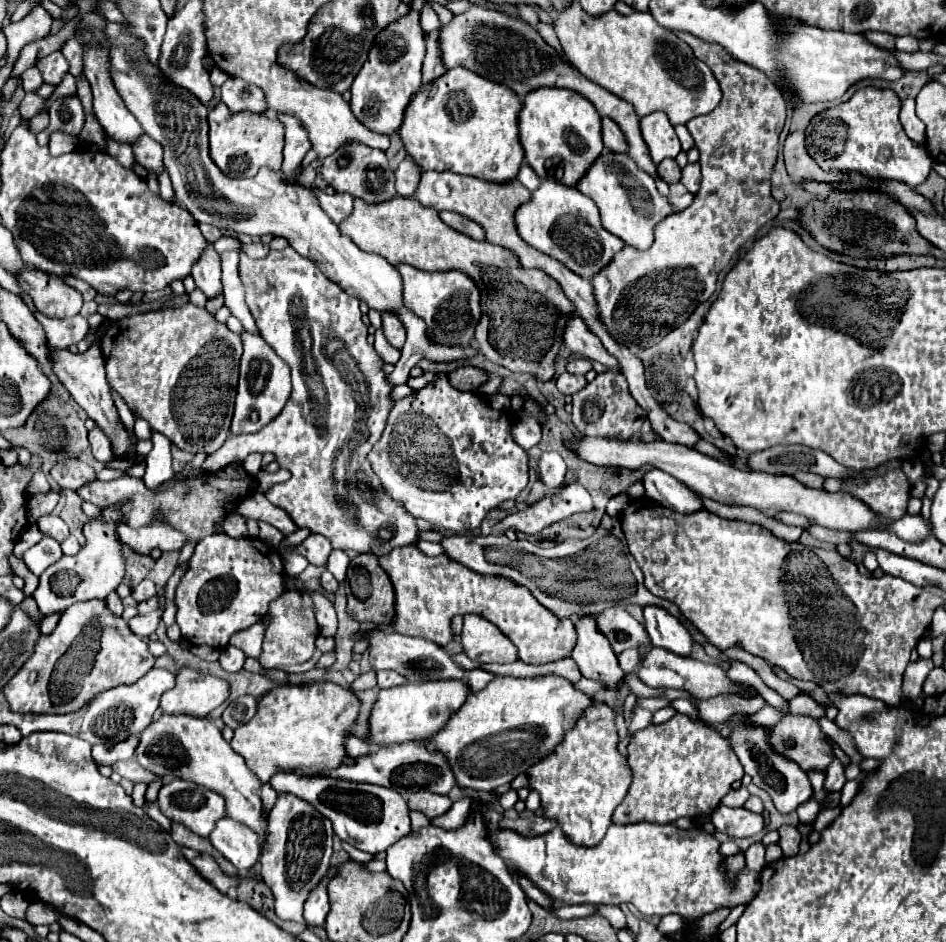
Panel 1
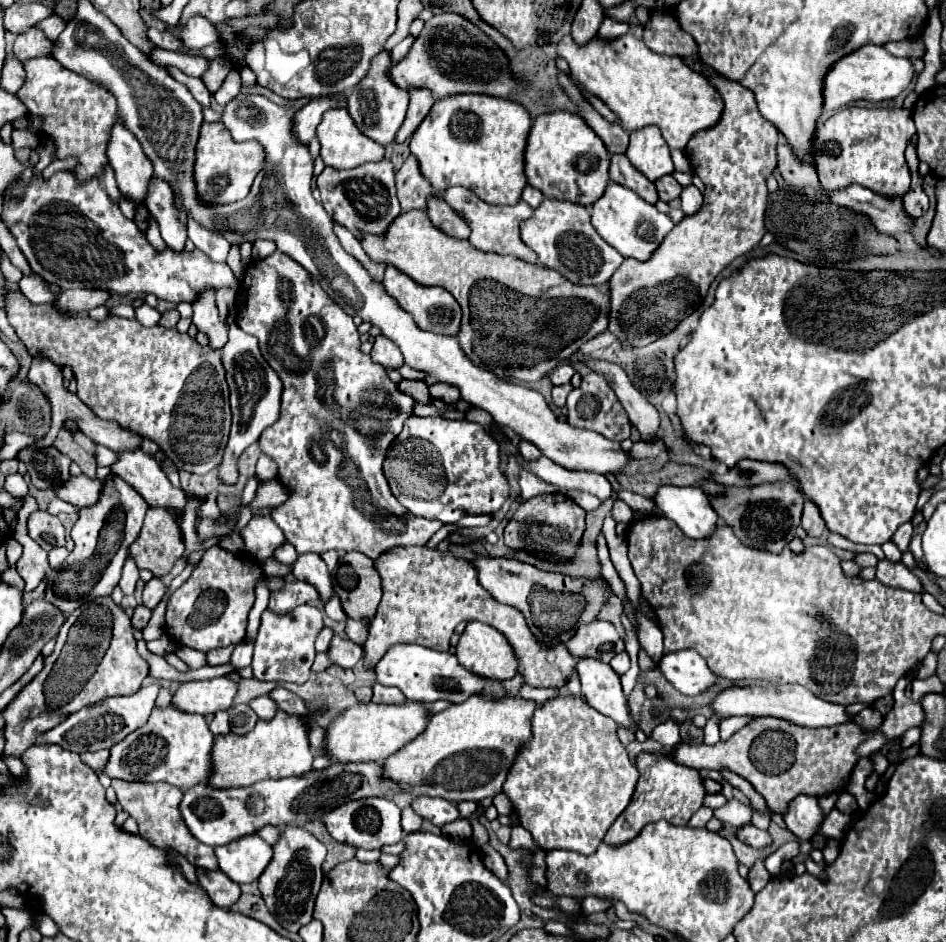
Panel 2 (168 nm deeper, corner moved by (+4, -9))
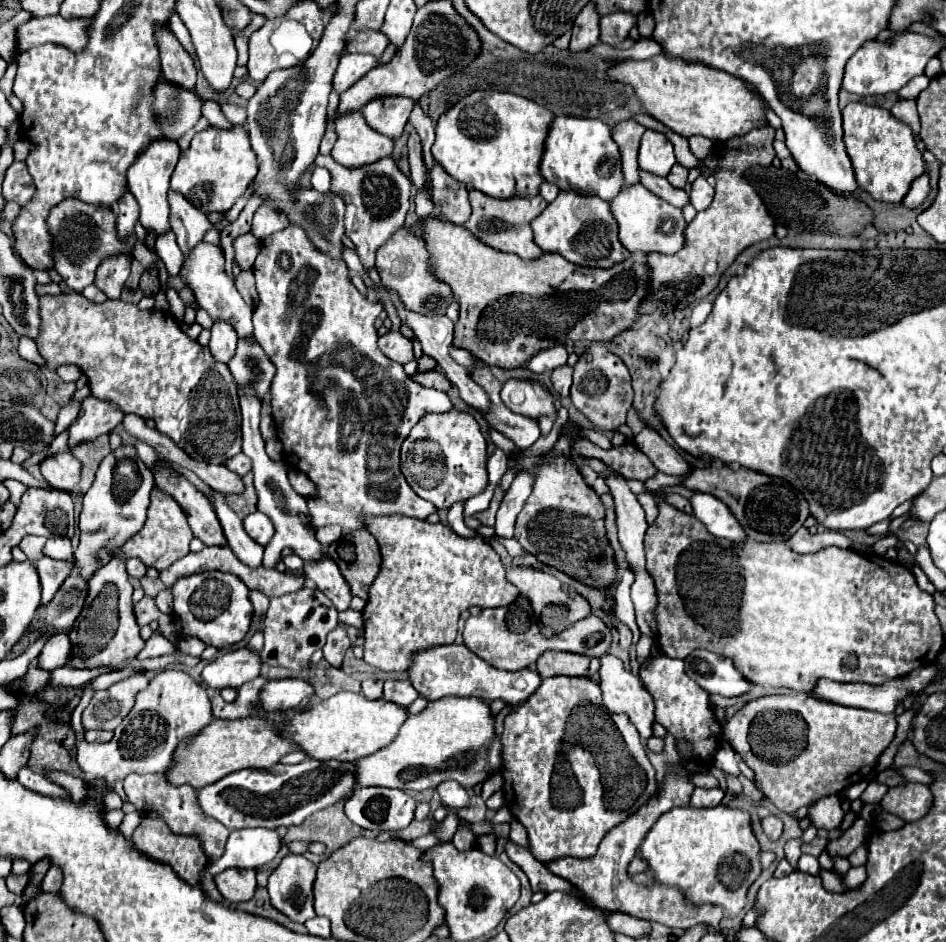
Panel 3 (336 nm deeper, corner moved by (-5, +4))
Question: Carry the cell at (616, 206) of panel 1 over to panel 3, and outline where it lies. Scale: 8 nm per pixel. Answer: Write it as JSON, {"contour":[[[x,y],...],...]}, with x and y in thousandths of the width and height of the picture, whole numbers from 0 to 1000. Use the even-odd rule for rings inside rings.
{"contour":[[[678,194],[667,196],[667,201],[656,201],[656,205],[646,213],[648,228],[654,237],[654,256],[667,269],[716,269],[724,260],[724,232],[718,220],[692,209]]]}

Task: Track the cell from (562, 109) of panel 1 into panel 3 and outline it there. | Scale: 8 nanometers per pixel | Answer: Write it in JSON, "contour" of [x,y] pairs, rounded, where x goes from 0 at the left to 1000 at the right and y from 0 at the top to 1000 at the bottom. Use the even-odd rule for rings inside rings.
{"contour":[[[587,124],[576,150],[572,186],[576,188],[576,192],[587,194],[591,201],[629,207],[637,213],[646,213],[659,199],[654,158],[646,145],[646,137],[637,128]]]}

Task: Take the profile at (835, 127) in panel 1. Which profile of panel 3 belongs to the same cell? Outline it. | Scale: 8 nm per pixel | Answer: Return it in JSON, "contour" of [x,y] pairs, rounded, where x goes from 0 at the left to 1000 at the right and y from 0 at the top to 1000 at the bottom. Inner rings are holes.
{"contour":[[[897,109],[891,116],[891,139],[908,199],[927,213],[952,215],[963,201],[963,194],[978,184],[976,165],[967,156],[963,137],[948,128],[938,116],[914,109]]]}

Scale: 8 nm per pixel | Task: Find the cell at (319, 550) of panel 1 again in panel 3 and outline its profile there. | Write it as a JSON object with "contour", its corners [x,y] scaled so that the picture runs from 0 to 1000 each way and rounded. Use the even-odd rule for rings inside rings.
{"contour":[[[346,589],[341,591],[341,596],[337,596],[337,600],[322,600],[320,608],[335,619],[335,623],[352,638],[356,649],[369,646],[369,640],[373,636],[369,619],[363,615],[358,602]]]}

